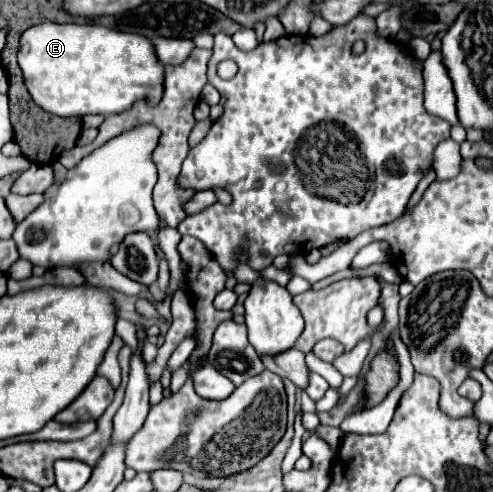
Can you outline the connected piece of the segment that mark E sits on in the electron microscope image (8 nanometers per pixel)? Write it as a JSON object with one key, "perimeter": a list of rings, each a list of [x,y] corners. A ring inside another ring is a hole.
{"perimeter":[[[44,22],[28,28],[20,38],[18,64],[24,82],[34,102],[56,116],[86,116],[86,114],[122,114],[136,102],[156,106],[164,94],[164,66],[156,58],[154,46],[148,38],[130,32],[110,30],[96,24],[52,24]]]}

